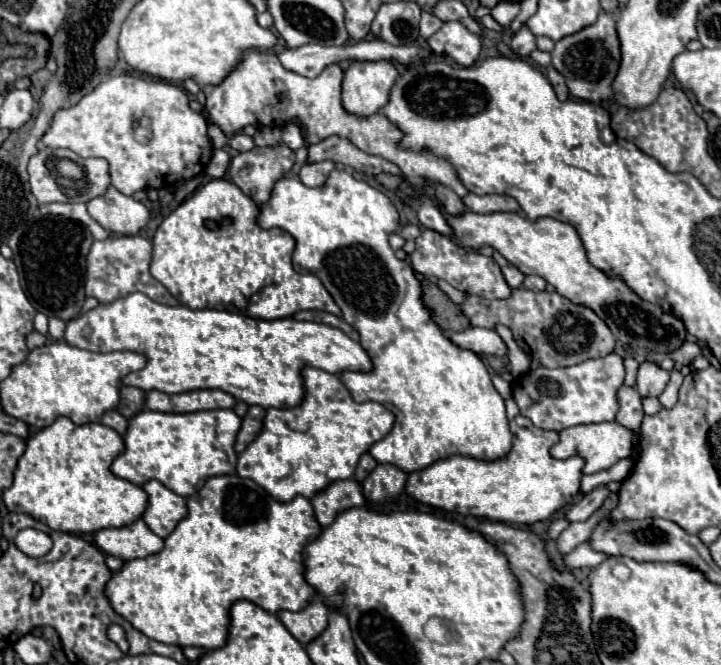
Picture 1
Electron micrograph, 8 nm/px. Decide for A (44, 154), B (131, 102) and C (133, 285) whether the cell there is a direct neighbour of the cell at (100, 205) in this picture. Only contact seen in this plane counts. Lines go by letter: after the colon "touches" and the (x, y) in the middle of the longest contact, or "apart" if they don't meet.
A: touches (99, 195)
B: touches (120, 191)
C: touches (125, 234)

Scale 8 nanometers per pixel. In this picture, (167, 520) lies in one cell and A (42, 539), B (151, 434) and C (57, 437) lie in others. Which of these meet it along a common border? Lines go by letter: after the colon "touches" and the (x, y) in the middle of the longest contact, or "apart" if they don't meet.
A: apart
B: touches (165, 487)
C: touches (147, 500)

